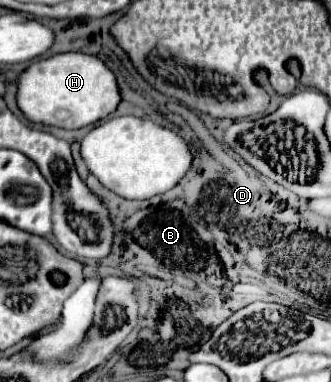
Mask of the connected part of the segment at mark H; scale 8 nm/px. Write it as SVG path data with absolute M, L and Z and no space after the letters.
M59 53L35 61L21 73L17 103L33 123L81 129L111 115L121 103L121 95L115 73L99 57L87 53Z

